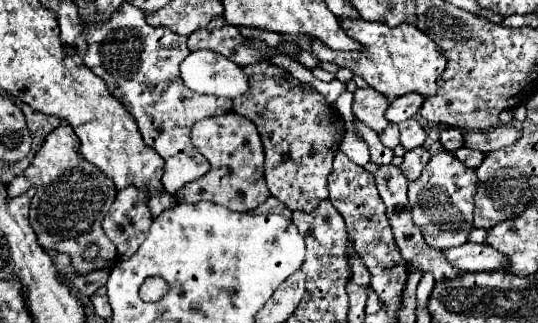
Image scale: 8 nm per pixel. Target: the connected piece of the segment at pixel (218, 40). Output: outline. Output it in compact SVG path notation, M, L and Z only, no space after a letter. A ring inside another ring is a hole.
M225 25L223 29L217 29L217 27L199 29L189 37L189 51L211 49L241 67L267 59L267 57L259 55L259 51L255 51L255 47L245 45L245 41L247 39L243 39L239 35L237 27L231 27L231 25Z

